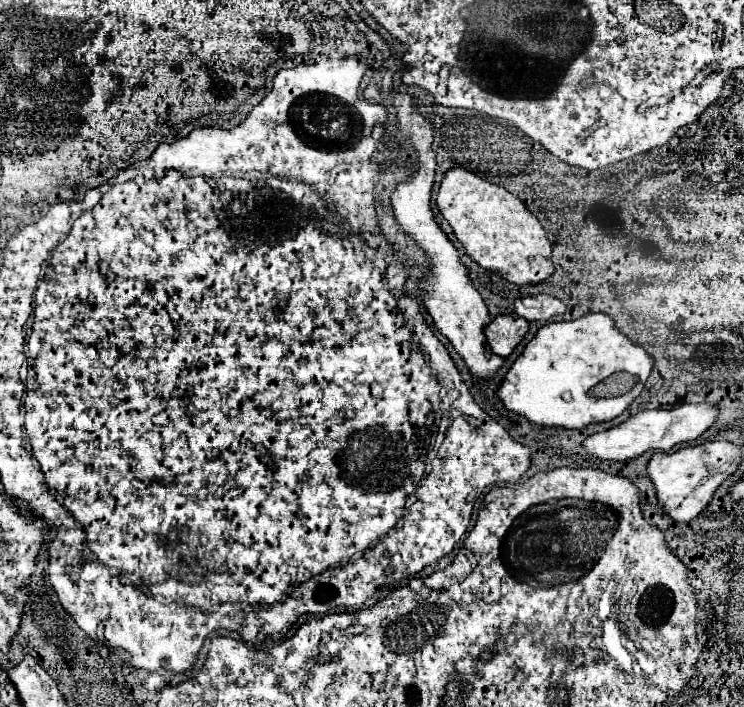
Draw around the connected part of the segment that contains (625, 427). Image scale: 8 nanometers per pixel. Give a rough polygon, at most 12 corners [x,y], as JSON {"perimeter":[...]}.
{"perimeter":[[708,404],[642,410],[582,446],[630,460],[696,440],[718,410]]}

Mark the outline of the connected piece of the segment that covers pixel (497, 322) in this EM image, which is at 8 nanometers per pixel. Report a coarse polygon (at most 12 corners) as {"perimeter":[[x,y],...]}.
{"perimeter":[[510,314],[486,324],[486,340],[506,358],[526,336],[528,320]]}

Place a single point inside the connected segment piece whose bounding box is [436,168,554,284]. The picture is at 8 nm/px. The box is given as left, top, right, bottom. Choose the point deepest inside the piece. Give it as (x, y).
(497, 231)

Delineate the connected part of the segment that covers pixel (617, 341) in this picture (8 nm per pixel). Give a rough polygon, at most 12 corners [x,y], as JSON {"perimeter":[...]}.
{"perimeter":[[586,314],[544,324],[496,396],[538,426],[620,416],[652,356]]}

